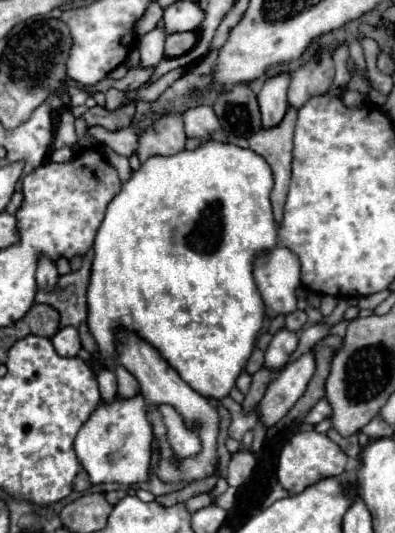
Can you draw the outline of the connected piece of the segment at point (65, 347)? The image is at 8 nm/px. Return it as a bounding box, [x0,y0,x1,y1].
[52,326,82,356]

